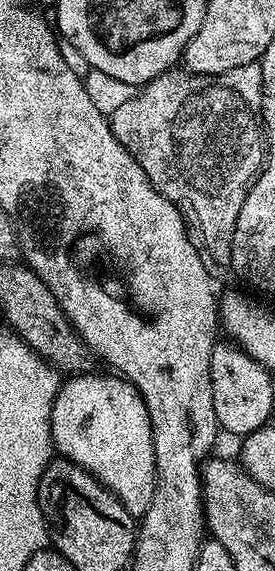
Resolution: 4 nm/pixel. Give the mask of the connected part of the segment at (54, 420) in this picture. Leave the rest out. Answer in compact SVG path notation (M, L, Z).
M74 374L61 381L50 419L54 446L59 457L72 461L95 476L126 507L130 516L140 518L148 506L152 506L154 493L154 439L150 415L142 396L129 380L117 374L94 375Z

